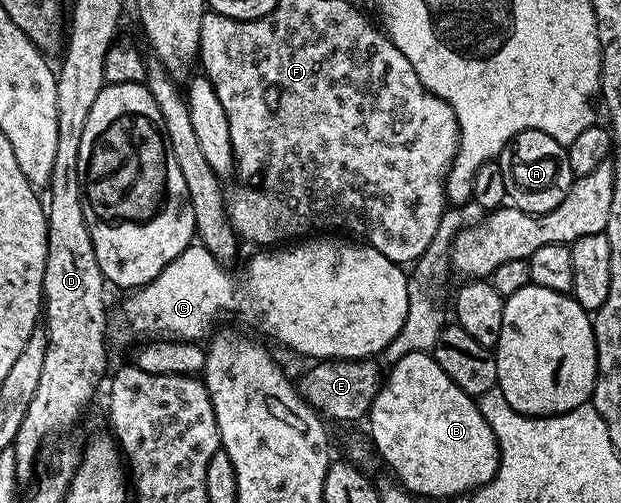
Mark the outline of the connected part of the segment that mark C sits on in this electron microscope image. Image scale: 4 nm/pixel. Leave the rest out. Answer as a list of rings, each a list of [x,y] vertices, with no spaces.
[[[309,236],[284,248],[257,252],[246,264],[241,278],[237,279],[225,271],[228,269],[218,262],[206,246],[191,244],[183,253],[175,256],[175,260],[171,260],[171,264],[167,264],[167,268],[163,268],[155,280],[126,293],[129,295],[122,300],[121,307],[117,311],[114,309],[108,319],[108,345],[113,348],[129,346],[133,338],[197,342],[220,318],[234,314],[246,326],[246,331],[258,330],[282,342],[287,349],[306,354],[309,360],[372,359],[384,355],[391,340],[399,336],[403,320],[407,320],[409,280],[406,271],[401,271],[404,269],[398,263],[387,260],[387,256],[383,256],[383,252],[374,246],[348,240],[353,241],[345,236]]]

